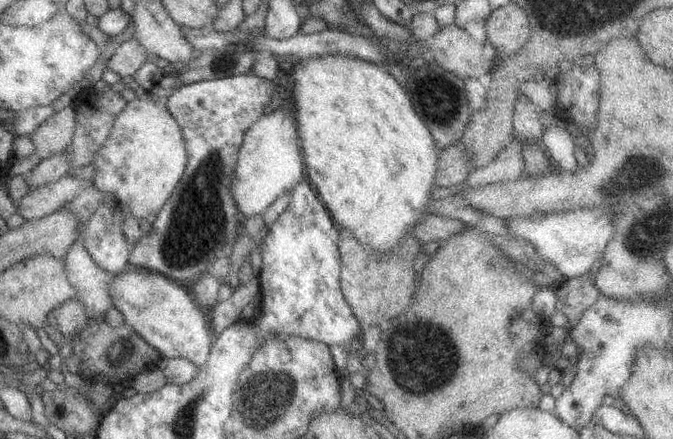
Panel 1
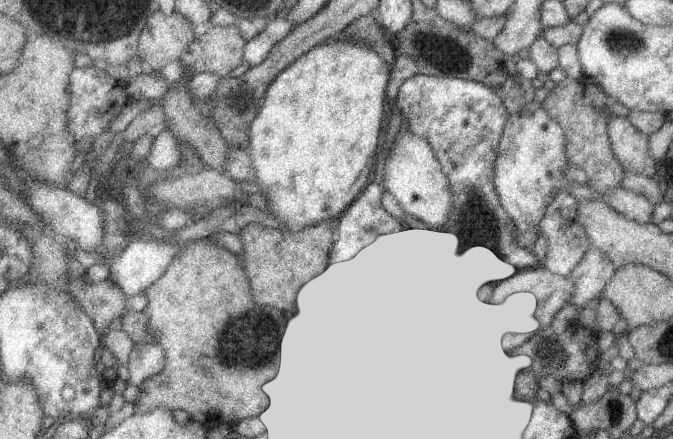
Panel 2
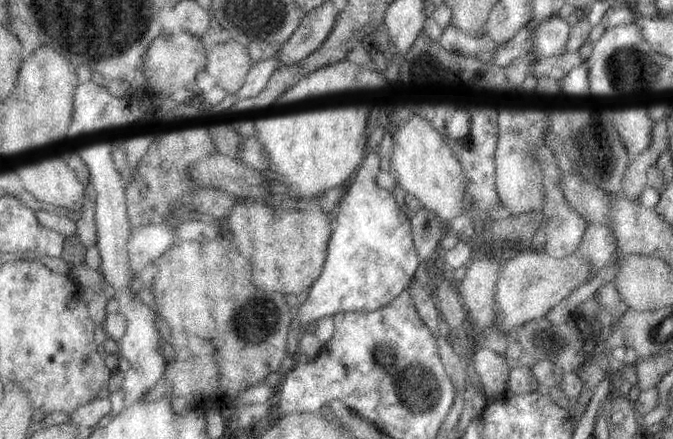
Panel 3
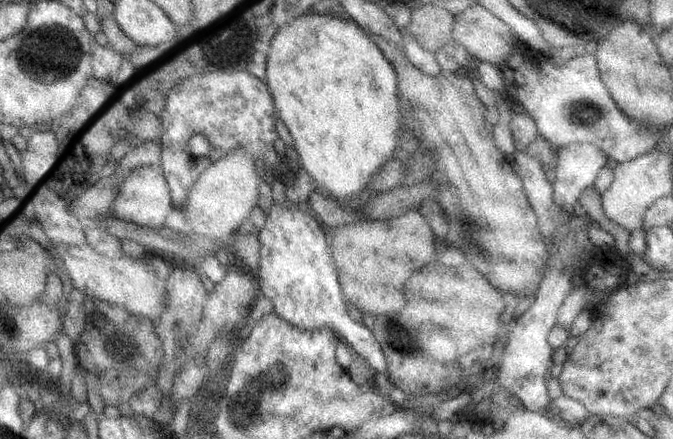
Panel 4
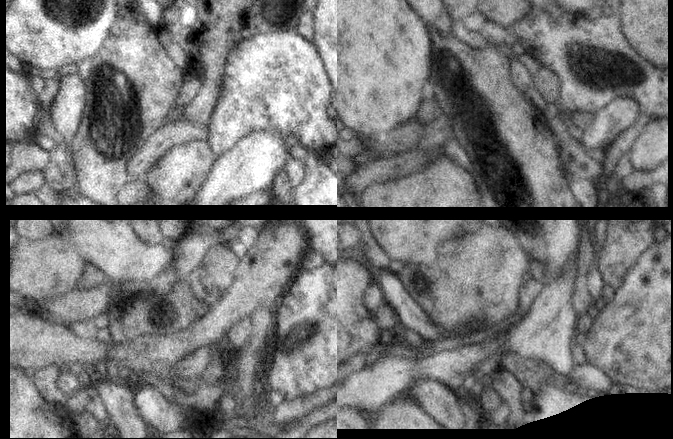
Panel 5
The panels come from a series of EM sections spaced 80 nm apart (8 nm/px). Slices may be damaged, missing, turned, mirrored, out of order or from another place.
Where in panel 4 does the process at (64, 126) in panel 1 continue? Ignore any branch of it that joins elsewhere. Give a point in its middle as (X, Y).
(40, 157)

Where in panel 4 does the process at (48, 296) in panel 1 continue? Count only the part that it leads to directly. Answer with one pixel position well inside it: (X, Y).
(16, 277)

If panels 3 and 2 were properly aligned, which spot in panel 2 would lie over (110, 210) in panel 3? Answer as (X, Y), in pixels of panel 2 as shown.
(113, 233)

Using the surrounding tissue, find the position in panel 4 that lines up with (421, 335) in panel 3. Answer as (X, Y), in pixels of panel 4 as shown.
(248, 360)

